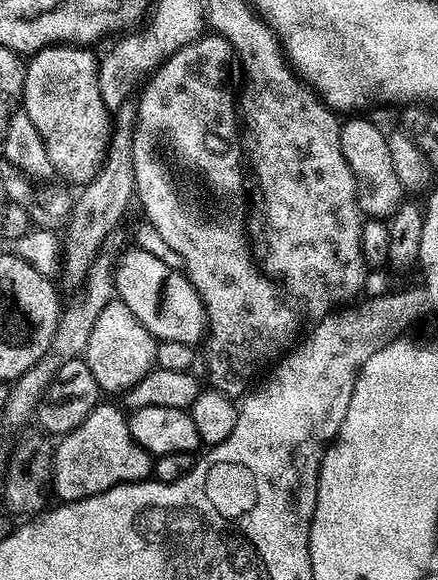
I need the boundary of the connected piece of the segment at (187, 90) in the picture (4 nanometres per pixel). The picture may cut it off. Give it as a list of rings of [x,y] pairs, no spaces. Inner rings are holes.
[[[210,33],[180,48],[150,75],[136,99],[138,111],[134,120],[132,157],[136,199],[139,204],[142,202],[145,222],[160,233],[169,248],[180,253],[184,274],[202,298],[208,324],[204,363],[206,359],[210,366],[210,379],[214,382],[211,384],[228,396],[242,397],[251,390],[254,375],[260,374],[266,366],[277,364],[299,342],[300,335],[297,313],[282,300],[279,284],[261,266],[258,268],[254,264],[250,243],[246,240],[242,147],[238,144],[234,99],[226,88],[230,83],[230,62],[233,64],[235,59],[229,41],[220,34]]]

